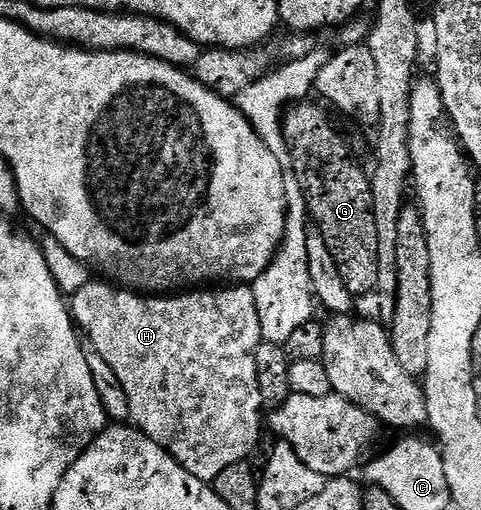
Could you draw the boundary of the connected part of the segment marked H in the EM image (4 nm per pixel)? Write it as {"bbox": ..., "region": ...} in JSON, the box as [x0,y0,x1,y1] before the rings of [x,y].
{"bbox":[71,281,263,484],"region":[[[90,281],[71,296],[71,314],[76,326],[84,334],[85,331],[89,334],[88,342],[93,343],[95,349],[99,349],[99,357],[103,357],[103,361],[107,361],[107,365],[111,365],[115,377],[119,377],[119,385],[123,385],[123,393],[127,397],[129,419],[135,424],[137,430],[143,432],[151,441],[158,443],[172,459],[179,465],[183,465],[183,469],[187,469],[187,473],[199,477],[208,484],[212,484],[213,479],[219,477],[219,473],[223,473],[223,469],[227,469],[227,465],[246,462],[250,458],[249,454],[256,449],[257,442],[261,439],[261,423],[263,427],[263,415],[261,419],[263,404],[259,393],[259,381],[255,373],[255,353],[263,340],[254,288],[252,286],[225,287],[229,285],[221,285],[218,286],[221,287],[218,291],[185,289],[182,295],[173,295],[177,293],[138,293],[120,285],[114,285],[109,281],[101,282],[105,283]]]}

